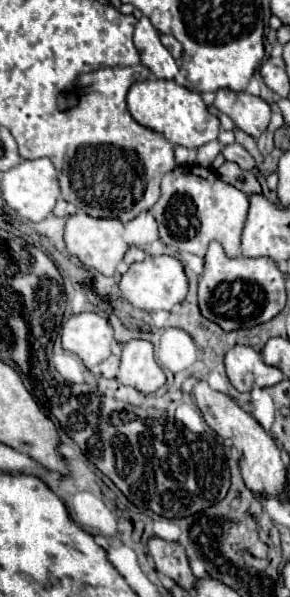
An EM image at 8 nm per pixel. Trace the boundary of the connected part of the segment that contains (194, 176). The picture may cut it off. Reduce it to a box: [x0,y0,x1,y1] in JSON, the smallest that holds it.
[152,165,248,257]

